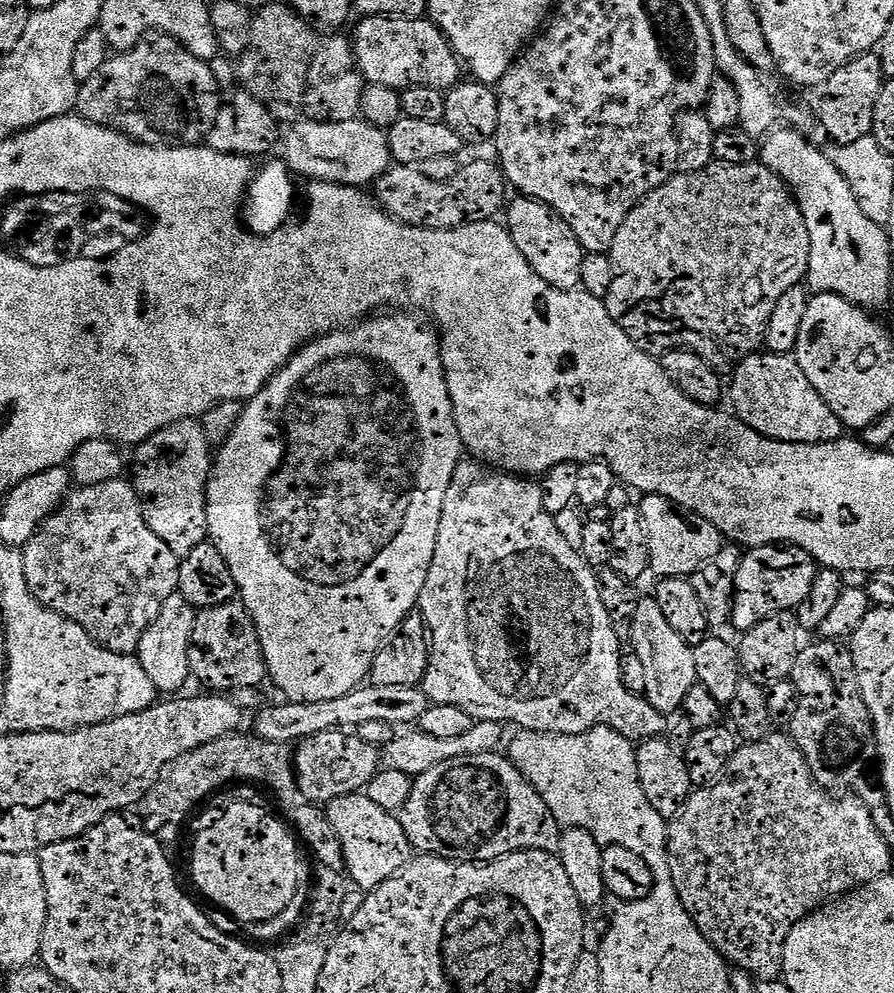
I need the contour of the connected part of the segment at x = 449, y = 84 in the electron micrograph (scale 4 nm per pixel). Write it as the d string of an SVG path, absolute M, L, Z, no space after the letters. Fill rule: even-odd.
M365 15L351 37L352 49L356 51L356 68L369 85L381 84L395 90L403 90L413 84L447 90L461 83L462 61L444 37L438 25L427 18L393 18L391 15Z

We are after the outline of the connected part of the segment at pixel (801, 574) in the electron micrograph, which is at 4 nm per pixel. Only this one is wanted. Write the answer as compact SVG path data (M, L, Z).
M764 544L760 548L749 547L740 557L738 574L736 575L736 593L732 599L731 627L736 627L740 634L746 633L752 627L770 615L779 612L791 612L797 609L800 603L811 592L816 580L818 565L805 548L794 548L778 544Z

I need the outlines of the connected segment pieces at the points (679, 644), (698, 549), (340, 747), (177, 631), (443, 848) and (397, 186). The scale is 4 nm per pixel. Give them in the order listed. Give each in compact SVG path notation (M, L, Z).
M644 596L638 604L634 622L631 624L630 646L642 670L646 700L665 716L683 707L689 690L697 683L696 660L693 645L688 644L666 619L655 597Z
M645 495L638 507L645 526L649 544L649 569L660 578L688 578L697 572L718 550L722 550L726 538L706 518L678 506L670 498Z
M348 730L323 732L299 741L294 752L296 777L305 801L327 802L351 792L367 789L370 781L381 771L381 753Z
M179 594L171 596L166 598L166 602L162 602L162 610L158 610L158 614L142 634L134 655L140 661L142 670L146 670L146 678L154 682L157 693L179 693L176 691L190 680L188 651L194 634L196 613L197 609L192 608L190 602L186 602L186 598L182 598Z
M495 751L475 758L442 761L413 779L410 798L406 800L406 806L400 809L398 819L417 853L461 862L501 860L511 852L530 850L559 853L562 825L556 821L554 814L550 814L550 806L546 806L535 786L507 755L500 755L499 751Z
M488 160L465 163L446 182L430 181L423 176L419 167L397 163L387 168L374 185L374 199L389 216L403 224L434 230L496 220L499 212L501 215L505 211L507 192L510 192L510 185L504 178L504 169L499 163L492 161L491 164Z

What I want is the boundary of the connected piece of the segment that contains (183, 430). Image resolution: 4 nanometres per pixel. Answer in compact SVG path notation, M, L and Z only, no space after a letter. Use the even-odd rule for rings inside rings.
M199 419L179 420L170 426L166 426L162 430L158 430L150 438L146 438L141 444L135 445L133 456L130 456L130 483L133 490L136 491L136 497L140 499L142 506L142 514L146 518L146 526L150 526L150 530L154 530L154 534L158 534L158 538L162 538L162 542L166 542L166 546L170 546L170 550L174 550L174 554L184 557L190 554L190 550L194 550L194 546L205 543L209 539L208 534L208 482L214 471L214 448L213 445L206 442L206 434L202 430Z

